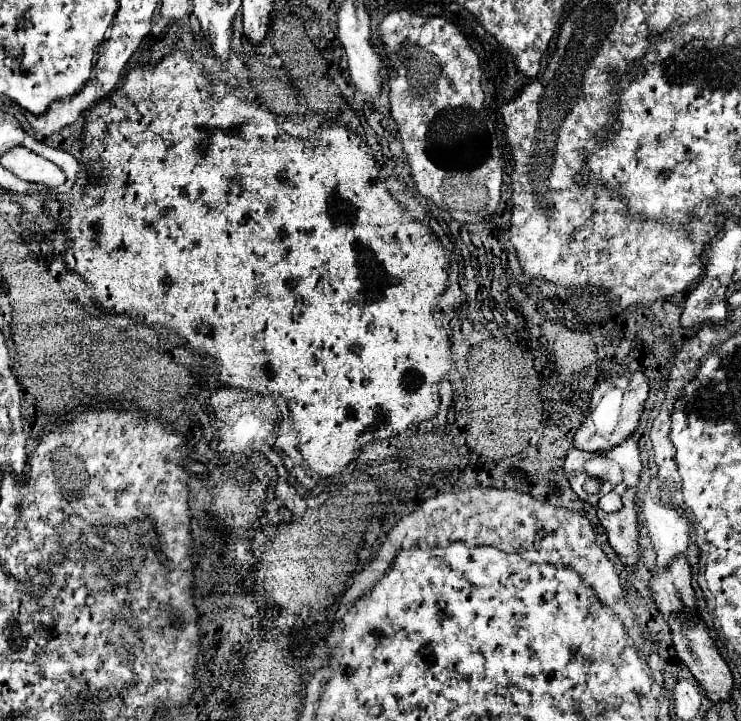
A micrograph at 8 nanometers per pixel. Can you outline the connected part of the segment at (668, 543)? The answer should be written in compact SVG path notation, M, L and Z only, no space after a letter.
M644 487L642 491L640 519L658 555L658 565L666 565L678 553L686 553L688 549L688 521L670 505L660 503L652 489Z

